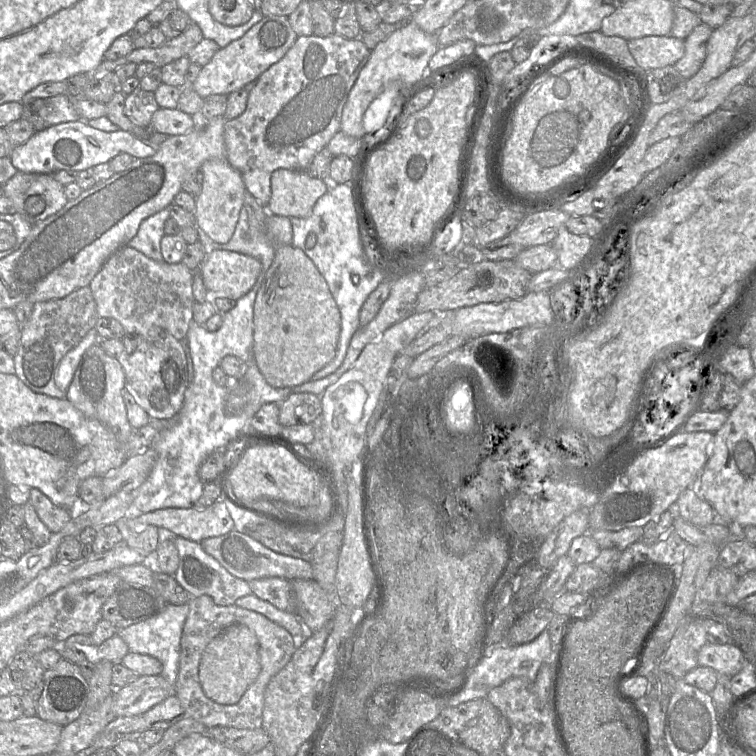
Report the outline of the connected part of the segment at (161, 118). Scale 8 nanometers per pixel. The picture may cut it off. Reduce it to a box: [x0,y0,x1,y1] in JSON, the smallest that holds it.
[150,108,198,137]

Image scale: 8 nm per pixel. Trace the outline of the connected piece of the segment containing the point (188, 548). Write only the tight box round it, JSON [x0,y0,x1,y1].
[173,536,250,606]

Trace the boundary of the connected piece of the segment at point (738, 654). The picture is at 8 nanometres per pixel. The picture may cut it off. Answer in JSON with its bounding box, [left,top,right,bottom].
[697,643,744,677]

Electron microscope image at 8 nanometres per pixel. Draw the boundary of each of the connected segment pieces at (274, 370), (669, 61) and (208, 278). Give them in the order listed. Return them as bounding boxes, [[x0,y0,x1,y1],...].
[[253,244,341,387],[627,36,685,71],[198,250,261,300]]

